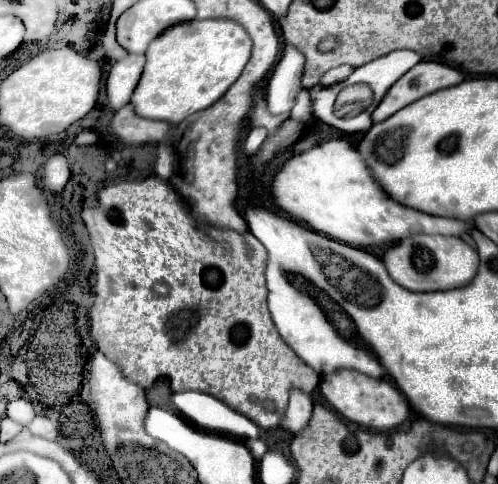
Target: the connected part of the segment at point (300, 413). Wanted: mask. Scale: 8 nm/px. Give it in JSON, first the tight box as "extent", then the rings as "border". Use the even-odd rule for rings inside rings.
{"extent":[281,388,313,434],"border":[[[291,388],[289,390],[289,408],[283,416],[283,422],[281,422],[281,428],[297,434],[301,432],[307,422],[311,420],[311,412],[313,412],[313,402],[311,398],[301,392],[299,388]]]}

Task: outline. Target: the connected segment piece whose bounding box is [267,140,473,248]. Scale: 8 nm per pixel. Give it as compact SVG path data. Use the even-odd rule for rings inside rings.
M329 140L289 158L271 178L267 192L273 204L293 220L303 222L317 234L355 248L391 244L419 232L461 236L473 228L467 222L423 216L413 208L395 204L385 192L381 192L375 180L371 180L371 172L367 172L367 166L359 160L355 148L345 140Z

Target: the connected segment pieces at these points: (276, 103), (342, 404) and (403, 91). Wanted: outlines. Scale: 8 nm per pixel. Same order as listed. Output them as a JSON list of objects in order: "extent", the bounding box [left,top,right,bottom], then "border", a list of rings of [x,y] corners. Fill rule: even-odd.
[{"extent":[267,46,303,114],"border":[[[285,46],[283,58],[275,66],[269,80],[267,110],[271,114],[281,114],[289,110],[289,104],[295,102],[295,96],[301,90],[299,84],[301,74],[303,74],[303,54],[295,52],[291,46]]]},{"extent":[319,368,409,432],"border":[[[341,368],[341,370],[335,370],[331,374],[325,374],[325,376],[321,376],[319,388],[321,388],[321,394],[327,398],[327,402],[345,420],[359,424],[363,428],[369,428],[375,432],[389,432],[389,430],[399,428],[401,424],[405,424],[409,418],[409,404],[397,388],[393,388],[385,380],[365,376],[357,370],[353,372],[353,370]]]},{"extent":[371,60,463,122],"border":[[[421,60],[411,70],[407,70],[383,96],[379,106],[371,112],[371,120],[379,122],[397,112],[399,108],[431,94],[441,88],[455,86],[463,80],[463,72],[455,66],[437,60]]]}]

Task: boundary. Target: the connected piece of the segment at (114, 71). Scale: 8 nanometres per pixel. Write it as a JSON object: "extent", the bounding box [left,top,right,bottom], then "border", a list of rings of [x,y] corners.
{"extent":[105,54,145,110],"border":[[[127,54],[123,60],[115,62],[105,80],[107,104],[115,110],[129,104],[131,88],[135,88],[135,80],[139,80],[143,72],[145,56],[143,54]]]}

